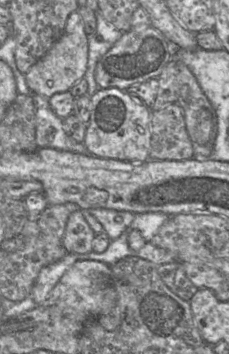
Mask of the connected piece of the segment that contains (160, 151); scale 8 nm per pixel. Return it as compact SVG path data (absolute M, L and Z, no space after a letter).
M172 104L152 112L150 159L185 161L194 158L183 109Z

